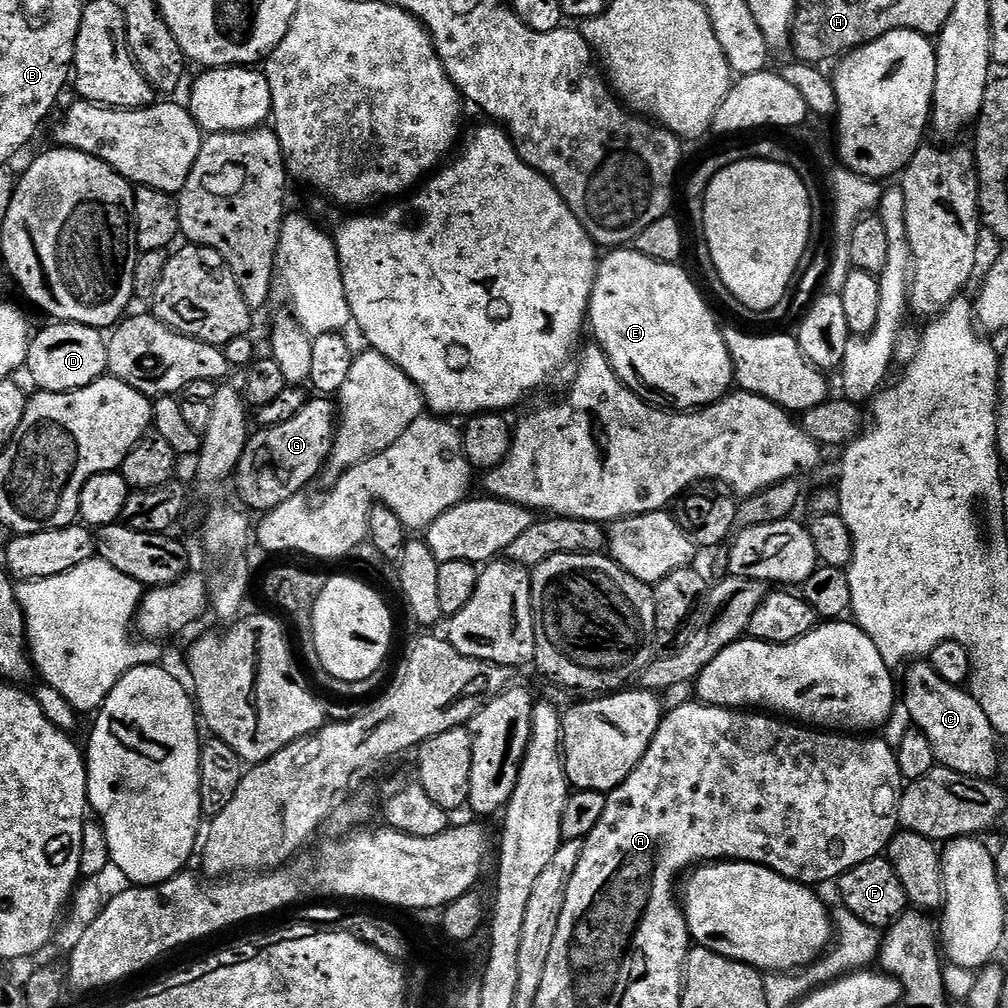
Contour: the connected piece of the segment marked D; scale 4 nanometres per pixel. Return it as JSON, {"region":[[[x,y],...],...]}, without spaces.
{"region":[[[52,322],[49,323],[49,328],[44,328],[40,333],[33,335],[28,342],[28,363],[26,365],[26,372],[32,375],[32,380],[37,385],[35,386],[39,391],[42,392],[73,392],[79,388],[85,388],[94,383],[94,381],[99,380],[101,376],[108,372],[108,341],[106,339],[105,333],[99,328],[91,328],[85,324],[69,324],[67,322]]]}

